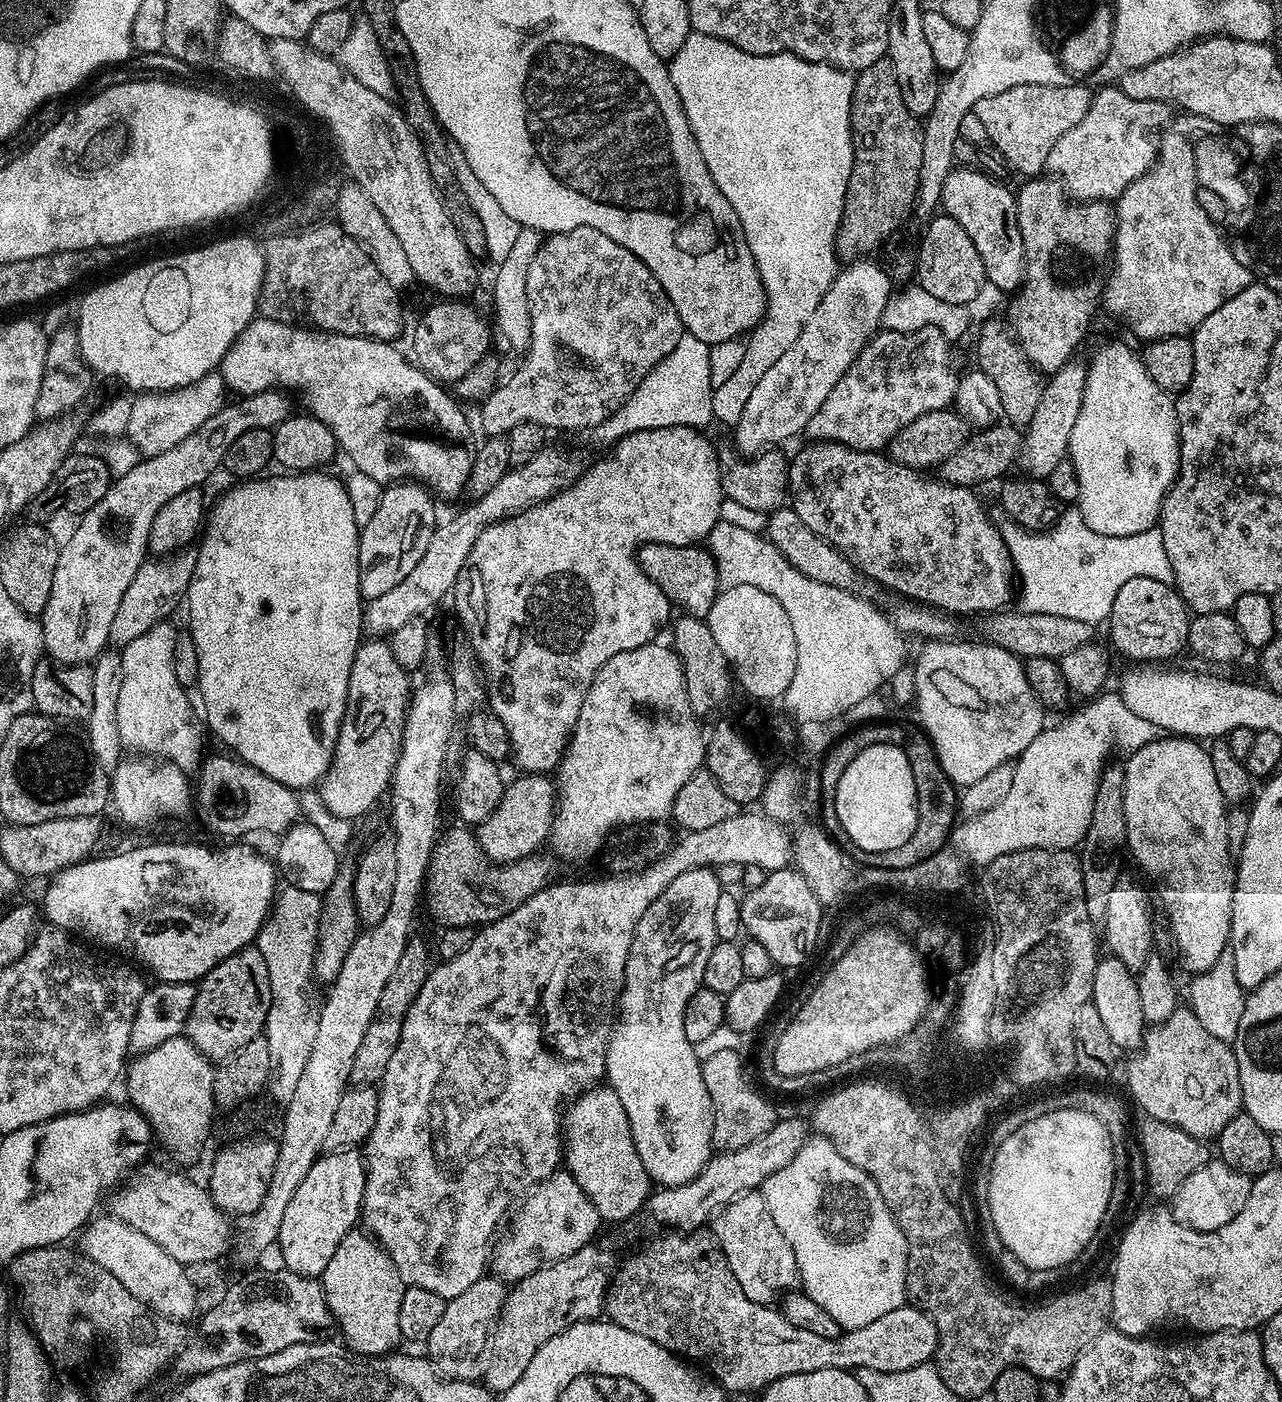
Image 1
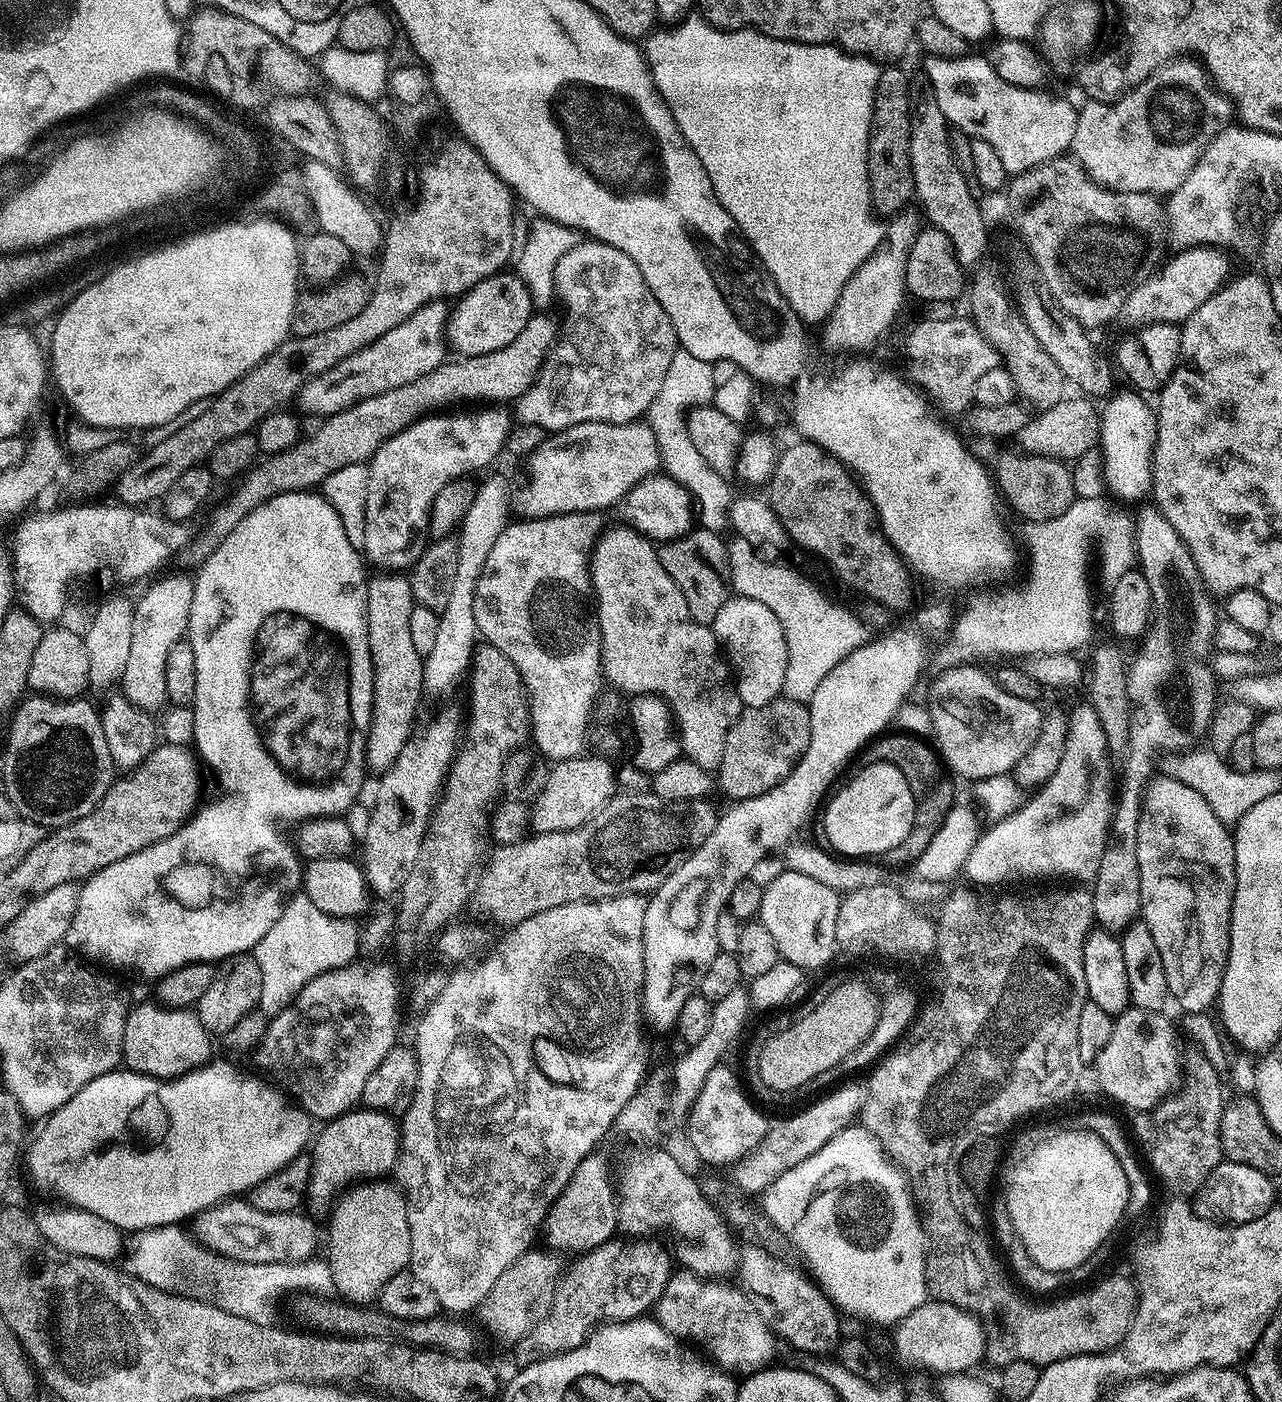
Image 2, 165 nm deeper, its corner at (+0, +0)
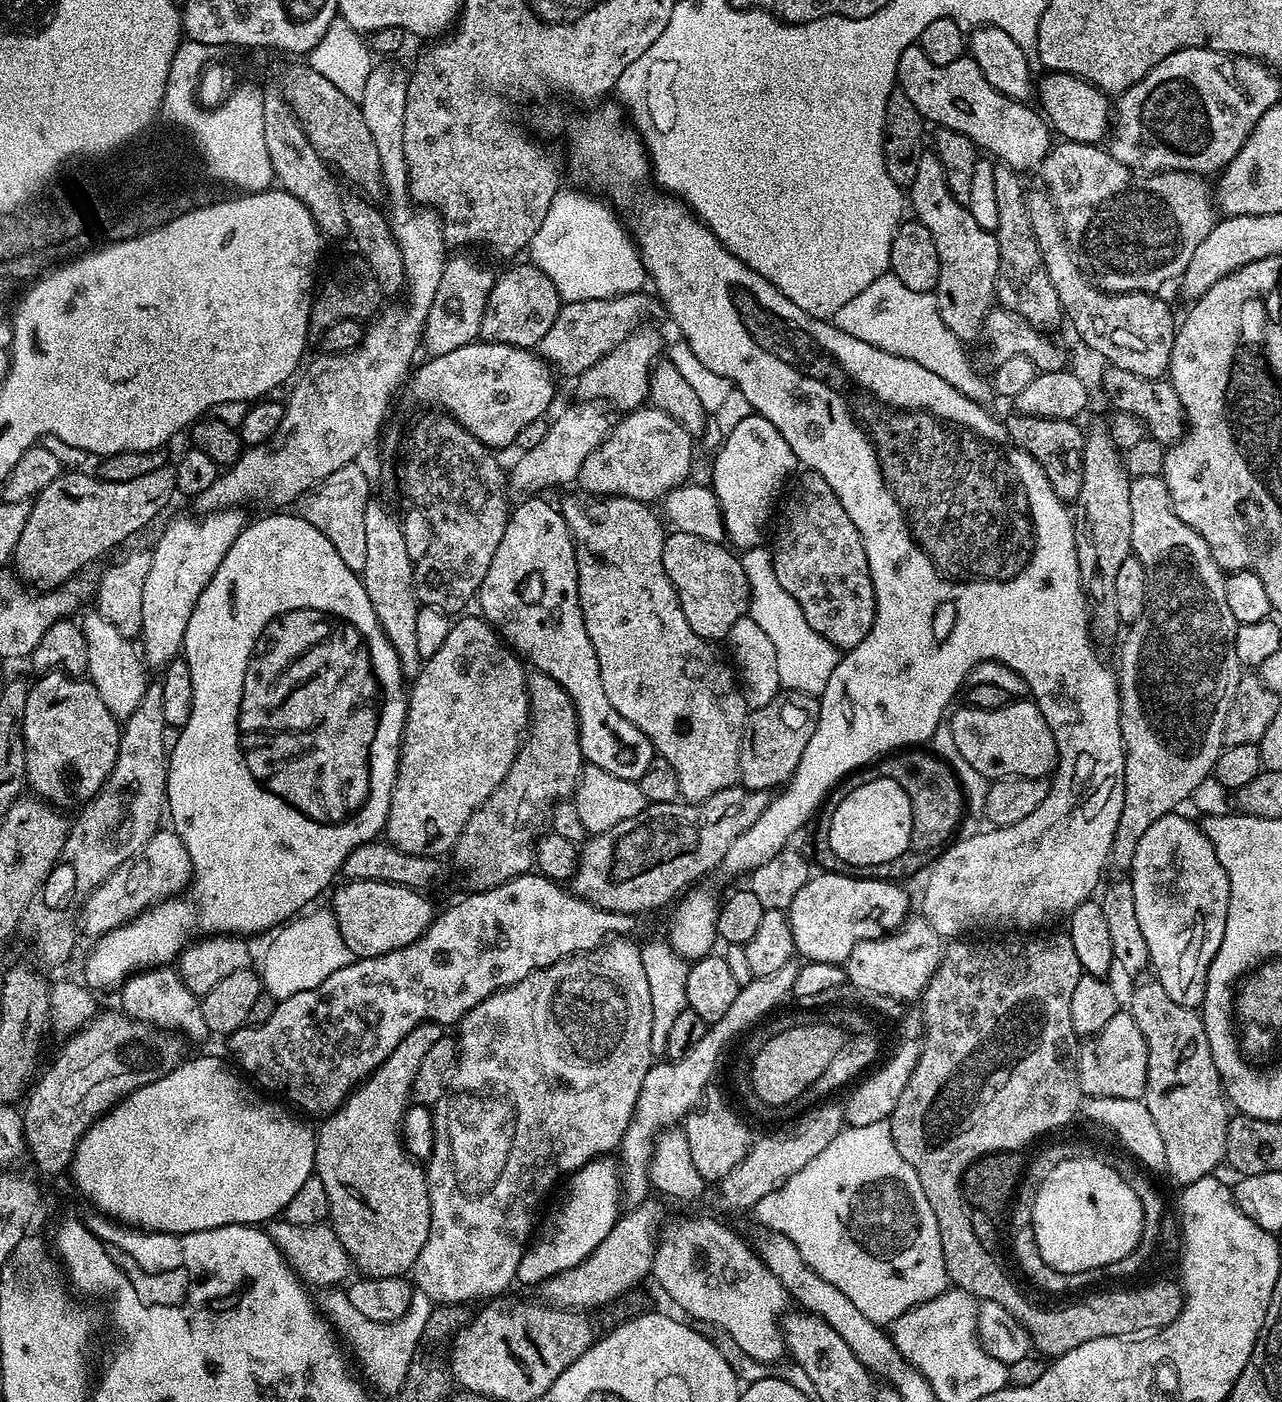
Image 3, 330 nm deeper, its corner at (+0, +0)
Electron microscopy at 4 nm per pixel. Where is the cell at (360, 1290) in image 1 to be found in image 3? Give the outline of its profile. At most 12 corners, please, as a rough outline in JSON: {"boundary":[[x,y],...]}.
{"boundary":[[414,1026],[315,1129],[355,1271],[404,1276],[430,1234],[404,1111],[445,1029]]}

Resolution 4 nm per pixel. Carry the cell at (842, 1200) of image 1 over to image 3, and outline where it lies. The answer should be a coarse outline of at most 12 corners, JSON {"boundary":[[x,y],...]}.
{"boundary":[[887,1122],[757,1202],[875,1324],[950,1287]]}

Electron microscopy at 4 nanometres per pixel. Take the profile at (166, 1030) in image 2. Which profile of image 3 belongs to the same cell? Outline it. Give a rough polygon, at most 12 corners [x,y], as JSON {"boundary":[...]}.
{"boundary":[[153,966],[124,981],[119,1007],[135,1020],[209,1035],[201,997],[175,967]]}

